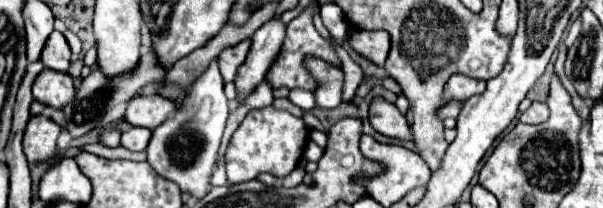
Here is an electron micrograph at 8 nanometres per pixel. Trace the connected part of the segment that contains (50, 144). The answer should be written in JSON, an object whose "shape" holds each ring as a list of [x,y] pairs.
{"shape":[[[44,115],[30,117],[24,131],[24,153],[30,163],[50,161],[56,155],[56,139],[60,135],[60,125]]]}

